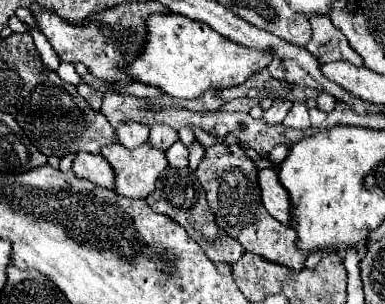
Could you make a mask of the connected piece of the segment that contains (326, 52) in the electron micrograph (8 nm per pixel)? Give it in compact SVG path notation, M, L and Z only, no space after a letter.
M310 17L312 23L312 39L306 49L320 61L320 63L334 63L334 61L350 61L352 65L362 65L358 53L348 45L346 37L338 27L330 23L328 17Z

